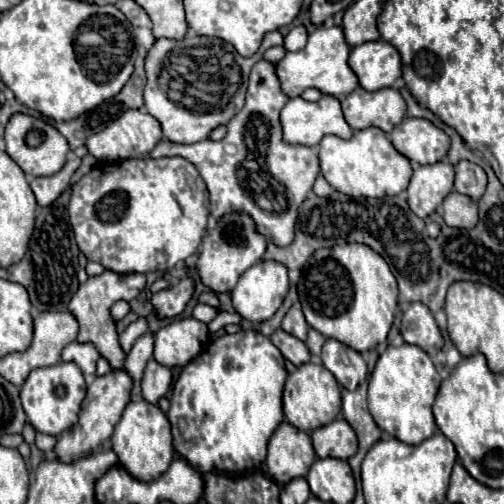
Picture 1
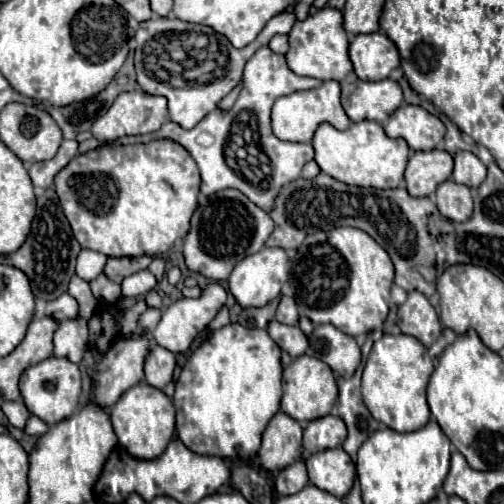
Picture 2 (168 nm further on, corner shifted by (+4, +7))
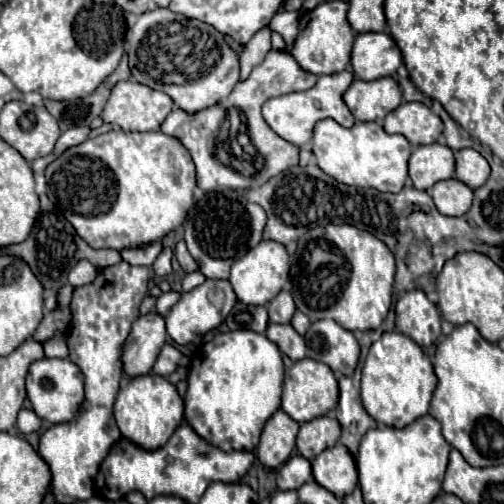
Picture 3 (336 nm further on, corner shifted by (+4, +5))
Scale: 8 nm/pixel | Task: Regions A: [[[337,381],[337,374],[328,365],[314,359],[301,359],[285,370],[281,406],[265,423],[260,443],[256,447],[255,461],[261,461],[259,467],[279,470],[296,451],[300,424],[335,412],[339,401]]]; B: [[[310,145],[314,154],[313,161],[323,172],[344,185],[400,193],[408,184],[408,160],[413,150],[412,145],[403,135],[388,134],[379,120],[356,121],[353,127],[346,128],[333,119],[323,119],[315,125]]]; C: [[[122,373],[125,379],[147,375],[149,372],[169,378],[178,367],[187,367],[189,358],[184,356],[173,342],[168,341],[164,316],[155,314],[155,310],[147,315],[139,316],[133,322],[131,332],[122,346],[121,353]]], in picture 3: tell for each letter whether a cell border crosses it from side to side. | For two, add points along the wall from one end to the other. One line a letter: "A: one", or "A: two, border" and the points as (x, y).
A: two, border (279, 408), (290, 416), (300, 423)
B: one
C: two, border (167, 341), (158, 352), (151, 368), (152, 371)

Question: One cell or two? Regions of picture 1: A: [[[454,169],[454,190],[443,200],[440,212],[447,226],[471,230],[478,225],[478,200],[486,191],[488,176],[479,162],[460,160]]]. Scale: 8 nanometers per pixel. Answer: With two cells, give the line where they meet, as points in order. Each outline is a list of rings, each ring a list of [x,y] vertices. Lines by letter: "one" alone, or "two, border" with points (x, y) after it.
A: two, border (454, 190), (468, 195), (477, 201)

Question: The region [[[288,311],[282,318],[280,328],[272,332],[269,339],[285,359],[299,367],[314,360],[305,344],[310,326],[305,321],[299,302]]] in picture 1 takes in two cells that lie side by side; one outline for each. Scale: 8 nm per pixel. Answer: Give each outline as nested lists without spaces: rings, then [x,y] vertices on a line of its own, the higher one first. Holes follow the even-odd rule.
[[[298,302],[294,304],[294,306],[291,306],[288,311],[289,312],[285,314],[284,318],[282,318],[280,324],[281,329],[292,334],[292,336],[299,338],[299,340],[305,343],[305,341],[307,341],[310,326],[308,326],[305,321],[300,303]]]
[[[281,327],[272,332],[269,339],[276,348],[279,348],[283,357],[294,366],[299,367],[301,364],[314,360],[306,344],[299,338],[292,336],[292,334],[283,331]]]

